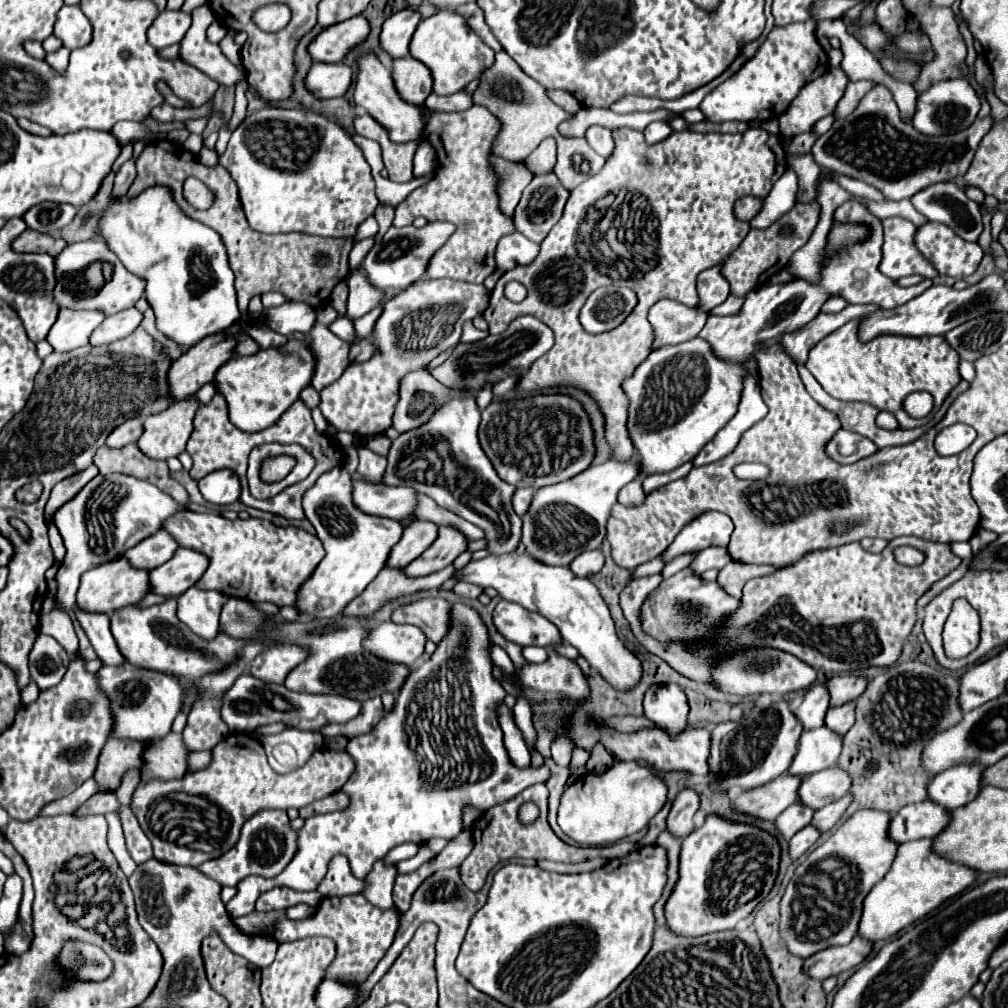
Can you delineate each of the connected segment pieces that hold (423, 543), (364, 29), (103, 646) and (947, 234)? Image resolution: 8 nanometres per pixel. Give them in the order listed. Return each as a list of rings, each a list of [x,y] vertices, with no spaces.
[[[413,521],[405,527],[401,541],[393,547],[387,565],[401,569],[407,567],[413,559],[417,559],[433,541],[437,539],[437,525],[425,521]]]
[[[357,15],[349,21],[337,23],[327,27],[315,41],[309,45],[309,53],[315,61],[323,63],[337,63],[341,61],[351,49],[361,45],[367,35],[371,33],[369,21],[363,15]]]
[[[75,605],[75,615],[77,615],[79,625],[87,633],[93,649],[97,651],[99,659],[105,665],[119,665],[119,663],[125,661],[123,655],[117,649],[117,643],[115,643],[113,635],[111,635],[109,615],[107,613],[89,613],[89,611],[81,611]]]
[[[925,223],[919,227],[915,243],[919,251],[933,261],[941,275],[955,279],[975,273],[983,259],[979,243],[963,241],[951,227],[943,223]]]

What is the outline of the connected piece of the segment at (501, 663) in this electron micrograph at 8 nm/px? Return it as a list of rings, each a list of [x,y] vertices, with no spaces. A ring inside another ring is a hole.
[[[493,645],[493,649],[491,649],[491,653],[493,653],[493,661],[495,661],[495,665],[503,671],[503,673],[507,673],[507,675],[511,675],[513,671],[515,671],[515,667],[513,667],[513,663],[511,663],[511,659],[509,659],[509,655],[501,649],[501,647],[497,647],[497,645]]]

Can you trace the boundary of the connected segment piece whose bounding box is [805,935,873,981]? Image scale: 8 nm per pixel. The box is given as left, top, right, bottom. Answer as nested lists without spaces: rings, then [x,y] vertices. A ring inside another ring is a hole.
[[[859,935],[853,937],[849,945],[843,947],[829,947],[825,951],[819,951],[817,955],[811,955],[805,959],[805,973],[815,979],[827,979],[833,975],[839,975],[843,971],[849,971],[857,965],[861,965],[873,949],[873,943],[867,939],[861,939]]]

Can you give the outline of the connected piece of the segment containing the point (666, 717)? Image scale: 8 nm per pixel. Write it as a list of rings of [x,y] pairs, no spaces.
[[[677,685],[649,687],[643,699],[645,717],[663,727],[669,735],[677,735],[687,727],[687,697]]]

